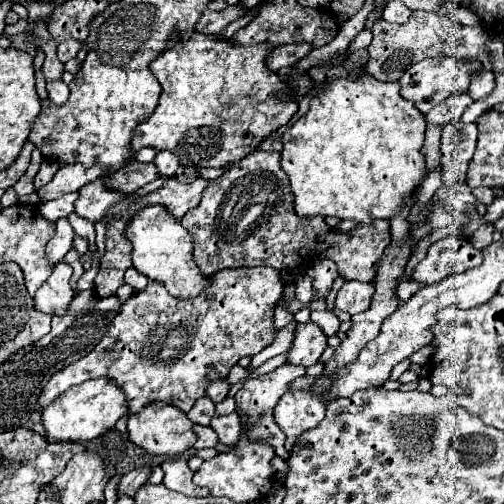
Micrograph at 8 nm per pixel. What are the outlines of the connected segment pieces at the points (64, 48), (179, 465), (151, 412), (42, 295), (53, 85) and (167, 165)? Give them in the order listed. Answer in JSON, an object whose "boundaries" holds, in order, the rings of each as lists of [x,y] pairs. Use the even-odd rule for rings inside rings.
{"boundaries":[[[[74,38],[60,42],[60,44],[58,44],[58,58],[60,58],[60,62],[72,60],[80,48],[82,48],[82,42],[78,42],[78,40],[74,40]]],[[[180,458],[180,460],[172,460],[172,462],[164,462],[162,470],[164,470],[164,482],[162,484],[166,488],[170,488],[174,492],[180,492],[180,494],[186,494],[186,496],[192,496],[192,498],[210,496],[208,488],[196,486],[192,482],[194,472],[188,468],[186,460]]],[[[154,402],[146,406],[142,412],[130,416],[128,420],[128,438],[138,448],[144,448],[148,454],[160,454],[160,456],[178,456],[188,452],[198,436],[194,432],[194,422],[186,416],[186,412],[166,404],[166,402]]],[[[58,262],[50,278],[38,288],[38,294],[34,296],[34,306],[38,306],[38,310],[46,314],[64,314],[74,296],[70,278],[72,266],[66,262]]],[[[60,80],[60,82],[50,82],[46,84],[46,90],[48,90],[48,96],[50,96],[50,102],[56,104],[56,106],[64,106],[68,102],[68,96],[70,96],[70,90],[68,86]]],[[[160,150],[160,152],[156,154],[154,164],[158,166],[160,176],[172,176],[172,174],[178,170],[178,166],[180,166],[178,156],[176,156],[176,154],[172,154],[170,150]]]]}

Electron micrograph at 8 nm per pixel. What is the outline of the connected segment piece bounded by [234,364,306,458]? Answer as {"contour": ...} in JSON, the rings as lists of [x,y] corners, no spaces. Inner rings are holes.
{"contour":[[[282,364],[280,368],[276,368],[274,372],[270,374],[264,374],[264,376],[258,376],[258,378],[248,378],[244,382],[244,386],[236,392],[234,400],[236,400],[236,410],[242,418],[246,418],[246,438],[250,442],[256,442],[256,440],[262,440],[266,444],[270,444],[274,448],[274,452],[280,456],[280,458],[288,458],[288,452],[284,448],[284,442],[286,442],[286,436],[284,432],[278,428],[278,424],[274,422],[274,406],[276,402],[280,400],[280,396],[290,388],[290,384],[296,380],[296,378],[302,378],[306,374],[306,368],[304,366],[290,366],[290,364]]]}

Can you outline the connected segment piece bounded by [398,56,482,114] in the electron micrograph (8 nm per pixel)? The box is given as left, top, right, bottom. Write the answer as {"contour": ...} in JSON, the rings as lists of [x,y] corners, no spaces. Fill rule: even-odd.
{"contour":[[[426,58],[422,62],[416,62],[406,74],[402,74],[400,82],[400,94],[404,100],[410,100],[422,114],[430,112],[436,104],[440,104],[444,98],[466,92],[466,86],[470,82],[470,70],[482,66],[476,58]]]}

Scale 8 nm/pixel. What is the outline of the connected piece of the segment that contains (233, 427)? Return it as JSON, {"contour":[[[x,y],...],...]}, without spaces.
{"contour":[[[228,414],[228,416],[214,416],[210,426],[216,430],[218,438],[222,444],[236,444],[238,438],[240,438],[240,432],[242,432],[242,426],[240,426],[240,418],[238,414]]]}

